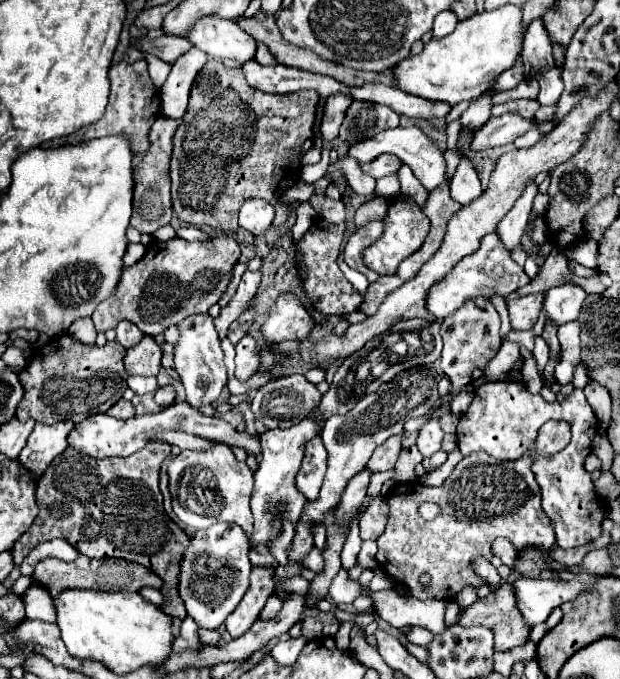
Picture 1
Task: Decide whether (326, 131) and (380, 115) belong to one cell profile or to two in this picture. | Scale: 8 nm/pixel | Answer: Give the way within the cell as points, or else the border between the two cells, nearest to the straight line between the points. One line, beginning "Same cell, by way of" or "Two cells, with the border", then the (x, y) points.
Two cells, with the border (338, 137), (347, 109), (351, 106), (353, 100)

